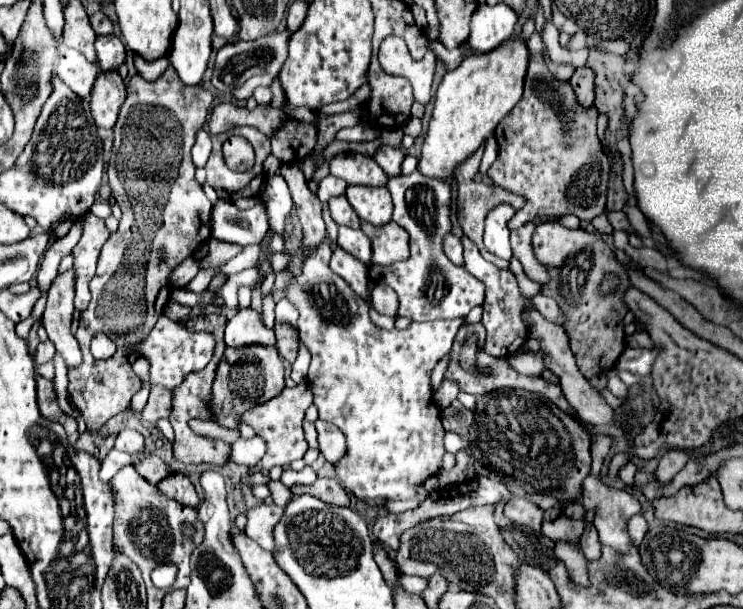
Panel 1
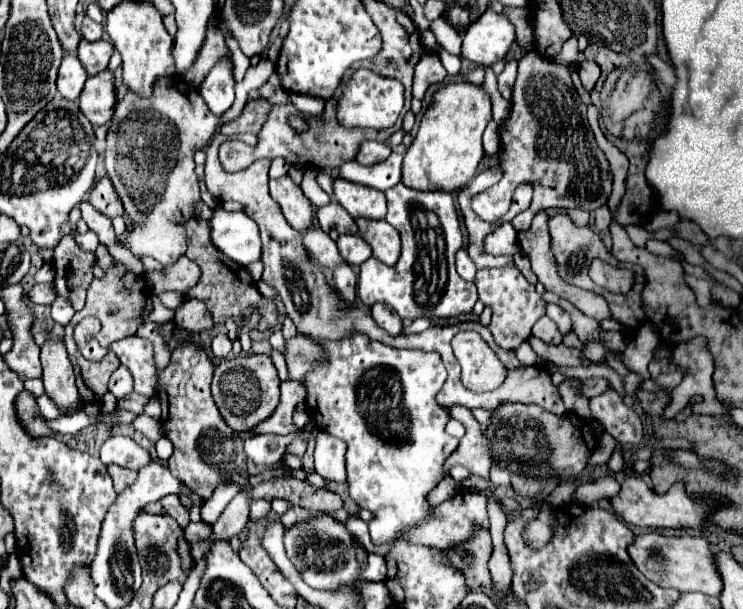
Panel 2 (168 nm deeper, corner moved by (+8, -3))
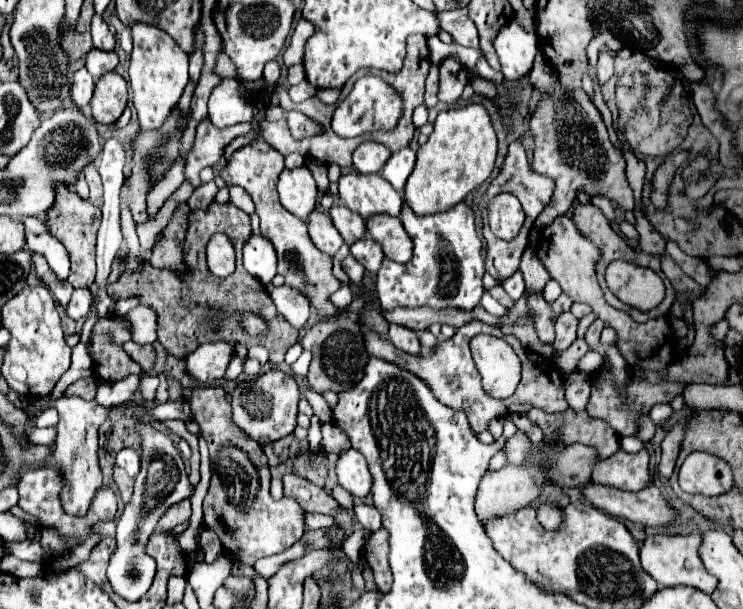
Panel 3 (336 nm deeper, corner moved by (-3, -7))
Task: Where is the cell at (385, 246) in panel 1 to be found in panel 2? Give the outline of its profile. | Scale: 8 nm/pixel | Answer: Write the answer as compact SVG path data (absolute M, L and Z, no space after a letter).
M357 218L355 222L359 226L359 236L371 246L373 258L377 258L387 266L393 266L399 260L399 252L401 252L399 232L385 220Z

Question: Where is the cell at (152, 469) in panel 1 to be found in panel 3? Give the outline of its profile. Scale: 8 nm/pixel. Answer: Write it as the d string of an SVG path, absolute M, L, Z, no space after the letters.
M114 466L114 482L116 482L116 488L118 488L118 492L120 492L120 498L122 498L122 502L126 504L126 502L130 502L130 498L132 498L132 488L134 488L134 480L122 470L122 468L118 468L118 466Z

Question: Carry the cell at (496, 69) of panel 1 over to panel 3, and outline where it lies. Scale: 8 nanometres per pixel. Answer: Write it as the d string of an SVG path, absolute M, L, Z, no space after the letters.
M480 104L440 112L428 142L418 148L416 166L404 188L404 202L416 216L436 214L456 206L490 178L496 162L496 146L498 140L490 116Z

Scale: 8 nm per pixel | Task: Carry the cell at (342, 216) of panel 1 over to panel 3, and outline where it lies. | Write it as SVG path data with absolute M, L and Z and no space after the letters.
M334 204L330 208L330 218L346 244L354 244L366 234L366 220L342 204Z

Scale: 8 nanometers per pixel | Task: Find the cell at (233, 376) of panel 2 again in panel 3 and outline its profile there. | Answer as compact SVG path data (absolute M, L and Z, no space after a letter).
M270 370L264 376L252 382L242 382L234 388L232 400L230 400L234 424L240 426L258 444L276 442L294 432L298 400L300 400L300 392L298 392L298 384L294 376L284 374L280 370Z

